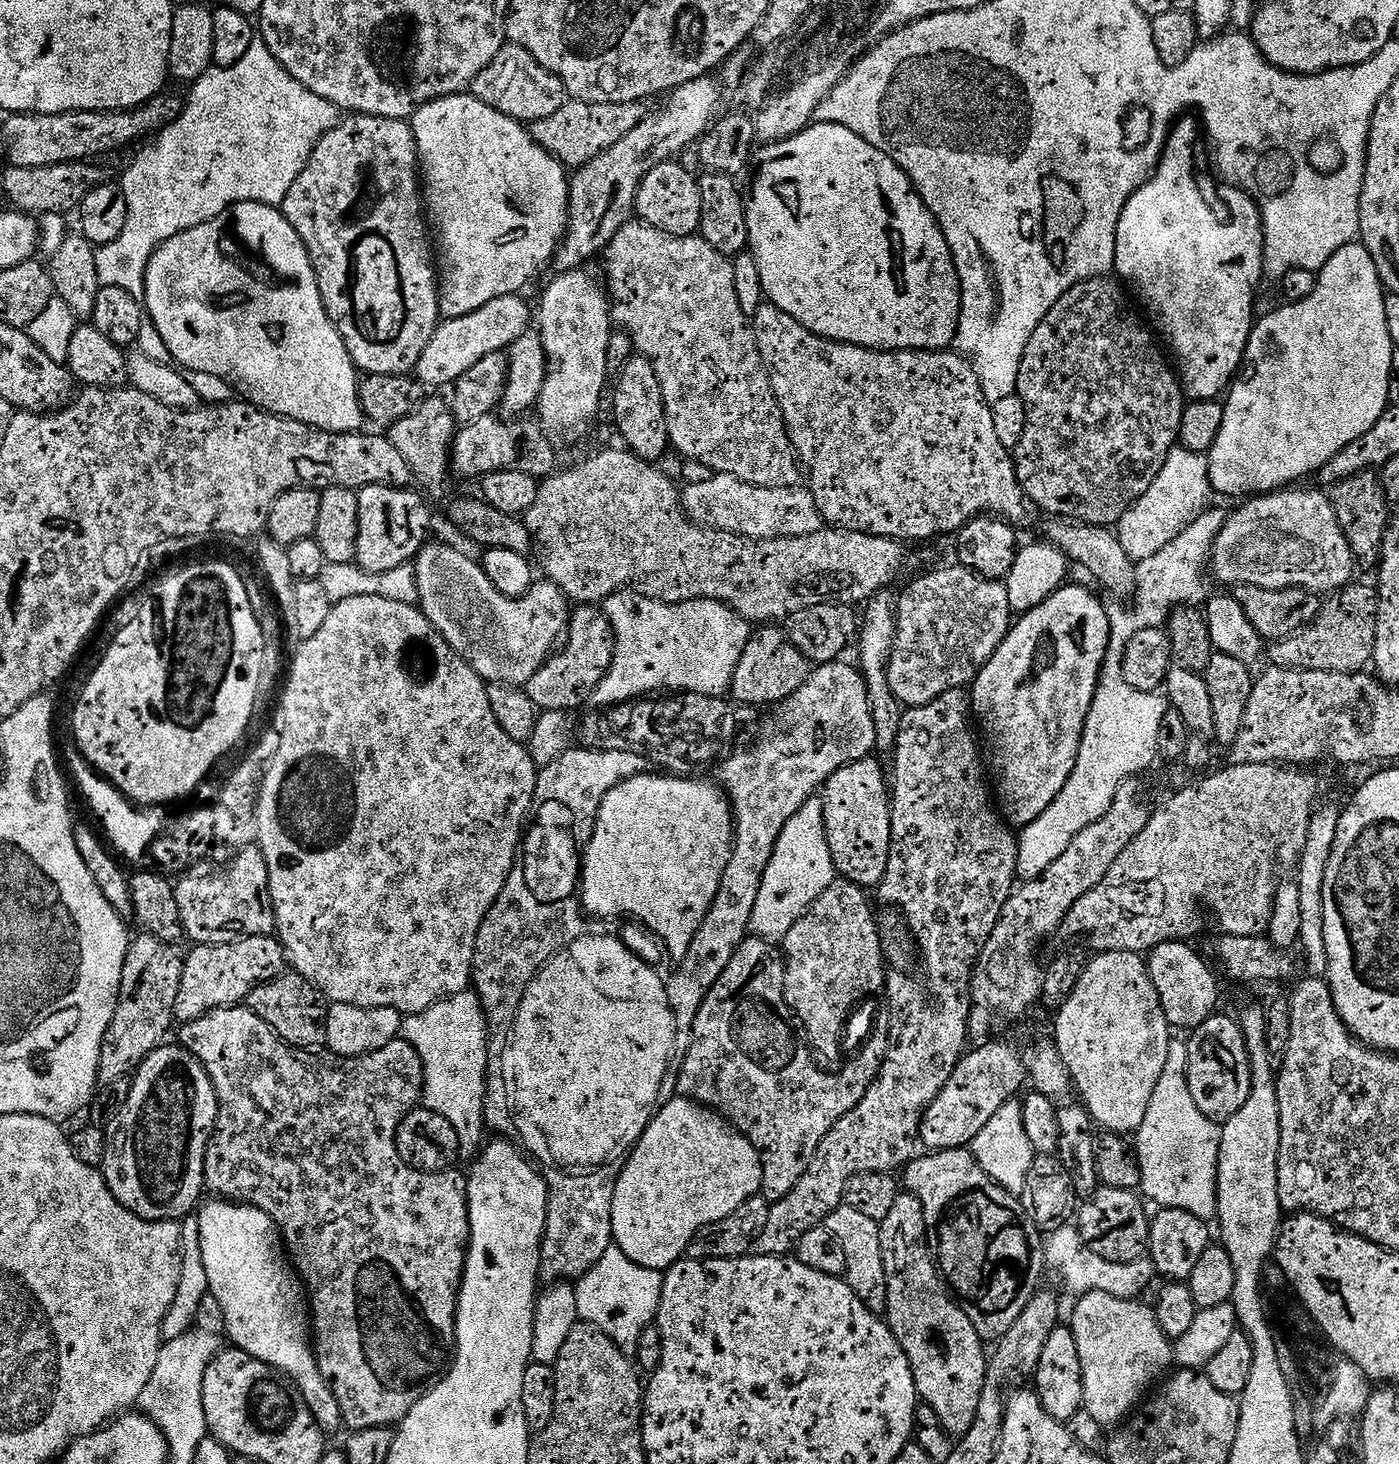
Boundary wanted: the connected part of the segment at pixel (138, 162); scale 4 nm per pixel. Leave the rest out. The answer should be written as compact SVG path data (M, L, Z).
M262 42L252 44L250 50L246 50L246 58L234 66L209 68L191 88L192 93L188 100L186 96L180 117L160 129L155 139L148 142L153 144L145 143L145 148L125 170L122 187L128 207L126 226L122 226L122 234L118 234L114 242L96 249L101 285L106 288L118 286L134 294L138 301L144 298L146 266L164 243L194 226L202 226L202 222L218 218L218 214L233 204L283 205L286 194L290 194L290 186L298 182L298 174L302 174L306 162L310 162L316 143L342 119L341 109L302 86L302 82L295 80Z

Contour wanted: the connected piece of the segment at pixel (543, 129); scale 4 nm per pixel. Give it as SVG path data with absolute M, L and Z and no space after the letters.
M569 99L550 118L533 120L530 124L532 140L545 148L551 156L556 157L565 169L579 170L589 164L598 154L610 150L614 142L622 142L634 126L644 121L646 112L639 103L634 104L587 104L581 100Z

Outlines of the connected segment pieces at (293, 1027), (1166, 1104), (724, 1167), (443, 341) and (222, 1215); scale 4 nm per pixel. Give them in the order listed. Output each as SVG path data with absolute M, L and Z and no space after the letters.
M295 970L285 971L283 976L258 985L248 995L246 1004L280 1039L294 1048L316 1050L326 1041L329 1001L325 1000L322 993L305 976L299 976Z
M1183 1039L1170 1043L1166 1070L1162 1070L1154 1094L1150 1094L1150 1106L1139 1132L1135 1133L1134 1147L1140 1160L1139 1187L1149 1201L1152 1199L1160 1208L1186 1210L1205 1222L1217 1219L1220 1128L1217 1121L1198 1110L1194 1094L1190 1094L1188 1045Z
M687 1098L675 1099L670 1101L668 1105L665 1103L653 1115L652 1120L648 1124L648 1129L644 1131L640 1141L631 1149L630 1155L632 1157L625 1162L624 1169L620 1172L620 1177L615 1177L616 1189L612 1195L612 1239L615 1247L622 1249L638 1266L646 1266L657 1270L667 1270L673 1264L677 1264L687 1253L690 1242L703 1228L718 1222L722 1218L726 1218L730 1214L734 1214L734 1210L738 1210L740 1206L745 1204L752 1196L757 1195L764 1187L760 1156L757 1154L754 1145L733 1124L728 1123L716 1109L707 1108L705 1104L700 1104L697 1100Z
M519 295L503 296L497 300L486 302L486 306L482 306L462 318L444 320L437 324L436 333L432 335L430 342L426 342L426 350L422 350L422 358L418 358L414 369L415 379L429 389L432 387L432 390L440 390L443 384L448 384L447 386L455 385L456 380L462 378L462 374L466 374L466 370L470 370L470 366L477 364L481 358L486 358L486 354L504 352L511 348L513 342L523 332L529 331L530 328L530 324L528 324L528 304L520 299L524 298L521 298Z
M212 1198L209 1201L209 1204L205 1203L198 1212L200 1245L203 1261L206 1262L209 1293L218 1298L222 1314L226 1314L227 1339L232 1339L229 1341L235 1347L266 1362L294 1384L296 1380L295 1387L310 1406L314 1418L325 1433L332 1434L332 1431L342 1424L338 1398L334 1398L334 1390L320 1373L316 1361L314 1329L310 1323L310 1300L306 1295L306 1285L289 1257L280 1229L265 1212L249 1204L238 1204L223 1198Z

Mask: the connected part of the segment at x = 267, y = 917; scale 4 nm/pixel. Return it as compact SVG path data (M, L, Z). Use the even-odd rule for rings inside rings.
M259 846L244 848L228 868L213 876L184 874L175 881L178 914L182 914L185 937L193 945L233 944L245 936L271 936L276 931L276 915L270 898L270 876Z

